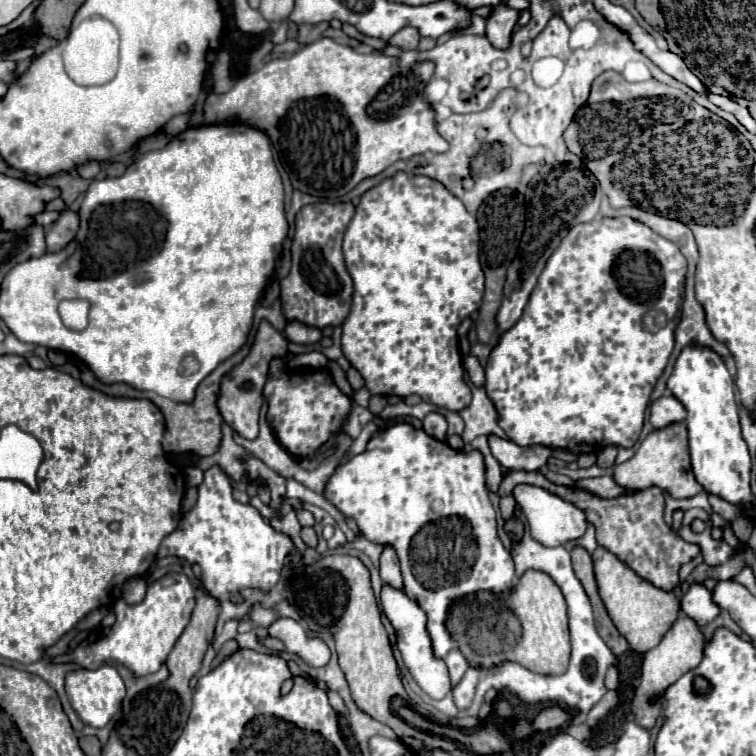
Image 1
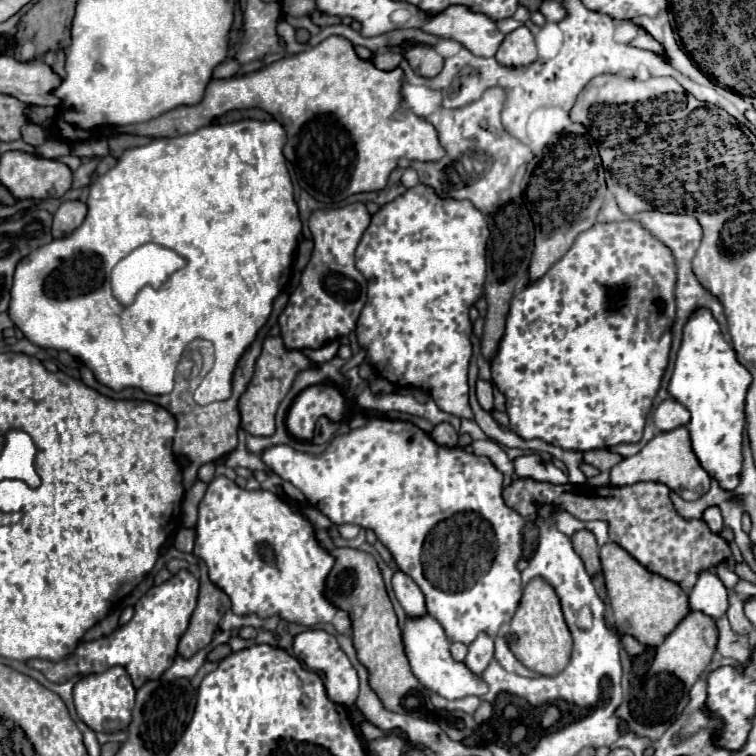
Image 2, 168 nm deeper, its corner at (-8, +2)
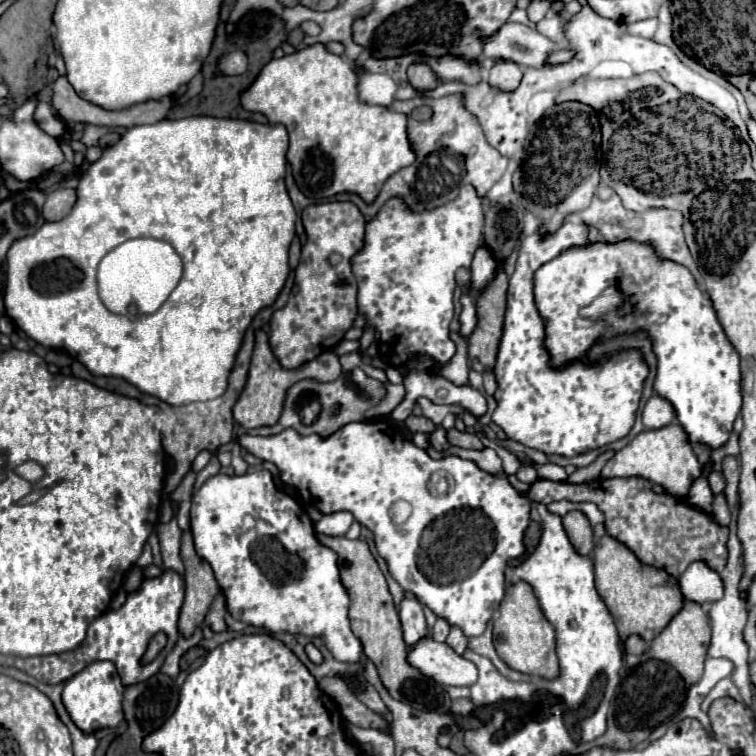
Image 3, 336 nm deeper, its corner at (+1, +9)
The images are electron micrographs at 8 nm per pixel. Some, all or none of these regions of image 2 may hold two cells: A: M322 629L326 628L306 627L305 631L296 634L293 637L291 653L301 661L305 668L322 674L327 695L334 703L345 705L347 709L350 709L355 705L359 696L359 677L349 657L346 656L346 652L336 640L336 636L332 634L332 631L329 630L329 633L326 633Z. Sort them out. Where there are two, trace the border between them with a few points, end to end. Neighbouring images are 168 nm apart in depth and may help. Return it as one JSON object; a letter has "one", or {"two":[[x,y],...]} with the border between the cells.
{"A":"one"}

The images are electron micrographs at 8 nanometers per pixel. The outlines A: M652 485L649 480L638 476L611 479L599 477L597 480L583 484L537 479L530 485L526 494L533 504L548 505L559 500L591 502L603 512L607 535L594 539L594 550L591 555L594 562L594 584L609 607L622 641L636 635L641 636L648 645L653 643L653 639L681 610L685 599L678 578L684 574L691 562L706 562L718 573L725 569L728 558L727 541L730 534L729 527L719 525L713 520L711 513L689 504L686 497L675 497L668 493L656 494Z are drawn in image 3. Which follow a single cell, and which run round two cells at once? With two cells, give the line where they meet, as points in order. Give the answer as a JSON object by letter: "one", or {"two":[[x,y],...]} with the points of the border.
{"A":{"two":[[607,535],[612,535],[624,543],[643,563],[661,567],[677,579]]}}

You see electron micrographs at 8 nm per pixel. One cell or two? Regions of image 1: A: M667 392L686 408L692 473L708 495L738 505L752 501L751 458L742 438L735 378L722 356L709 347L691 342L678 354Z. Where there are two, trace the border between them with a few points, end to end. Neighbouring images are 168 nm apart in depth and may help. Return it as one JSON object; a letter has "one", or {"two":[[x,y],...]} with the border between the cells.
{"A":"one"}

